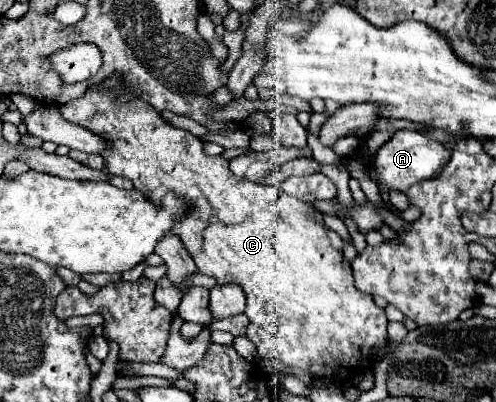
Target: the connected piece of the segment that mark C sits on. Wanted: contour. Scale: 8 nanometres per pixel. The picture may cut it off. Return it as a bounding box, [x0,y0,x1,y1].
[60,73,388,385]

